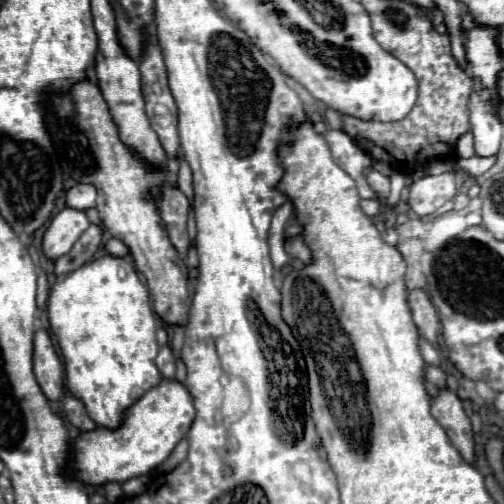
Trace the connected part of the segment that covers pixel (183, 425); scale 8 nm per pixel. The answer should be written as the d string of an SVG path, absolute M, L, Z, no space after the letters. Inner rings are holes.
M162 380L154 390L148 390L130 410L126 410L126 418L122 418L122 426L110 430L104 426L96 426L90 432L80 432L80 436L70 444L70 450L74 450L74 470L78 470L78 478L82 478L82 484L100 486L106 482L124 482L142 474L152 472L158 464L162 464L174 446L186 436L192 420L196 416L192 396L186 390L184 384L176 380Z

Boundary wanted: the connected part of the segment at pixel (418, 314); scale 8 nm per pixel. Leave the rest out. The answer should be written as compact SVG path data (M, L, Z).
M410 290L408 294L408 302L410 302L410 308L412 308L412 316L414 316L414 322L420 330L420 334L436 344L436 338L438 338L438 332L440 332L440 318L438 318L438 312L434 310L426 290Z

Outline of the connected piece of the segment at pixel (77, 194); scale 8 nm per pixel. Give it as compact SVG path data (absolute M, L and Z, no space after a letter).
M76 184L66 192L66 208L88 210L96 206L96 188L92 184Z

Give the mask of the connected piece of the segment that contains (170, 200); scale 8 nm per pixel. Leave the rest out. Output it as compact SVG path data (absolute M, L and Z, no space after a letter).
M166 186L160 198L160 216L168 226L168 234L172 244L176 246L176 250L180 252L182 258L186 258L188 252L188 232L186 232L186 220L188 220L188 198L172 186Z

